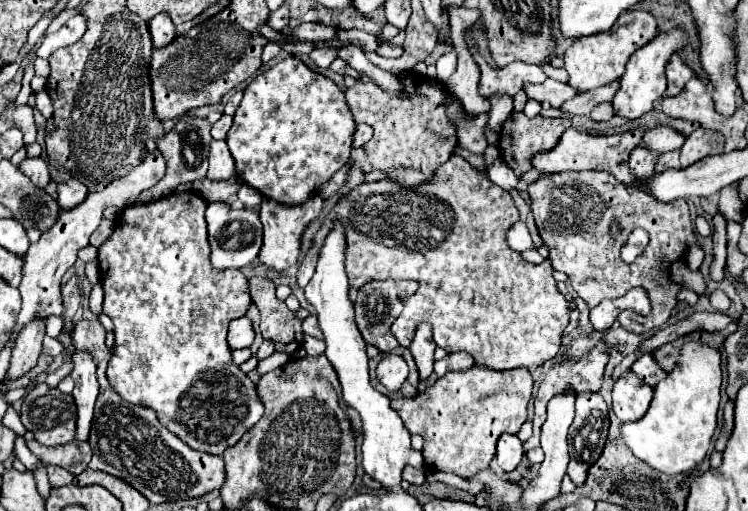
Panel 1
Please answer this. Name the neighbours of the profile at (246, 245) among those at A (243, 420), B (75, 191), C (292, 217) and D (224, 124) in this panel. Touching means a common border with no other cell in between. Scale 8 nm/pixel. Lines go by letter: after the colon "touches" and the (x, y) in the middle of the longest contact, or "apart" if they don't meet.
A: touches (210, 246)
B: apart
C: touches (262, 230)
D: apart

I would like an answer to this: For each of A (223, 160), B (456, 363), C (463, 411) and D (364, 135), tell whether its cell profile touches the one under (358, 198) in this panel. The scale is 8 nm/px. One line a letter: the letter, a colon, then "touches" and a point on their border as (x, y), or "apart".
A: apart
B: touches (467, 352)
C: touches (503, 370)
D: apart

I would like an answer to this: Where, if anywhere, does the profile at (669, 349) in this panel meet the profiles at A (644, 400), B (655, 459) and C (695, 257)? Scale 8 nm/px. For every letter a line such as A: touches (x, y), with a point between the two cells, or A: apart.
A: apart
B: touches (678, 353)
C: apart

